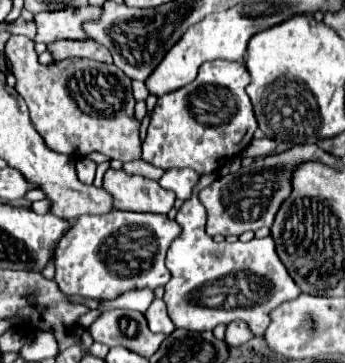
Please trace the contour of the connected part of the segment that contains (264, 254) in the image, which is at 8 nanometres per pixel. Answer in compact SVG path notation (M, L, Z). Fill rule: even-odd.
M207 174L201 178L197 184L193 196L183 204L183 208L177 212L177 222L181 224L183 232L175 238L173 246L167 250L167 268L171 272L171 280L165 286L165 304L169 310L171 320L175 322L177 328L187 328L187 330L213 330L217 324L229 324L235 320L247 322L249 330L253 336L263 336L267 326L269 326L269 314L275 310L281 302L293 300L301 294L297 290L297 284L293 278L289 278L289 272L285 270L283 262L277 258L273 238L253 238L251 242L215 242L211 236L205 232L205 208L197 200L197 192L203 186L209 186L215 180L215 174ZM237 272L245 274L255 274L261 278L269 278L269 290L257 300L249 300L247 296L235 296L227 298L227 286L225 278L233 276Z

